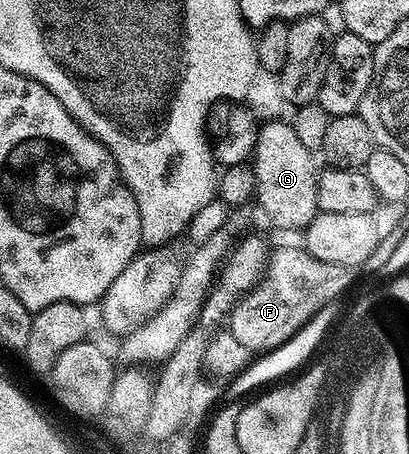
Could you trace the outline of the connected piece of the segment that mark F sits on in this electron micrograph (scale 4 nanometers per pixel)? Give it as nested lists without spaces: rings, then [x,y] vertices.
[[[296,246],[273,249],[262,277],[230,312],[232,335],[253,355],[264,355],[290,340],[307,322],[317,317],[315,314],[319,310],[326,309],[352,286],[353,267],[314,260],[307,250]]]

